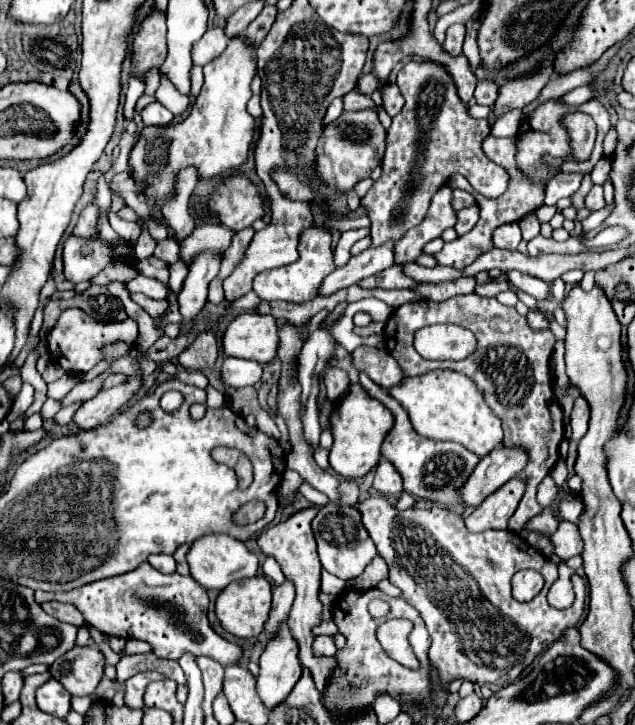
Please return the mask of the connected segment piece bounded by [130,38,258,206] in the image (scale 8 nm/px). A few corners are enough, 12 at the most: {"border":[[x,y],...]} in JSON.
{"border":[[246,38],[204,66],[192,112],[144,126],[130,154],[146,200],[180,168],[200,178],[244,164],[256,74]]}

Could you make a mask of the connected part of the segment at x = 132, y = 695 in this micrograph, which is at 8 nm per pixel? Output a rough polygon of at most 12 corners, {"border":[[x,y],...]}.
{"border":[[140,672],[128,678],[126,704],[142,708],[144,688],[166,680],[160,672]]}

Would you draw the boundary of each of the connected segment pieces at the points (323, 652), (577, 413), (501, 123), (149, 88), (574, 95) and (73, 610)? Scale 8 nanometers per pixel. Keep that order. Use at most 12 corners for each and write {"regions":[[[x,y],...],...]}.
{"regions":[[[330,636],[314,640],[314,654],[332,656],[336,646]],[[582,396],[574,400],[570,414],[572,436],[578,442],[588,430],[590,410]],[[520,110],[494,122],[494,136],[512,136],[520,128]],[[159,68],[146,73],[145,94],[154,96],[160,86]],[[590,86],[574,88],[564,94],[562,102],[582,104],[594,96]],[[42,602],[50,616],[82,626],[84,618],[78,608],[66,602]]]}

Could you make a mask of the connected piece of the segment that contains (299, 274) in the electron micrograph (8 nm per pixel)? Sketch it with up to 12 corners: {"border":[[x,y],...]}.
{"border":[[328,230],[298,238],[300,258],[260,272],[262,300],[308,302],[334,270]]}

